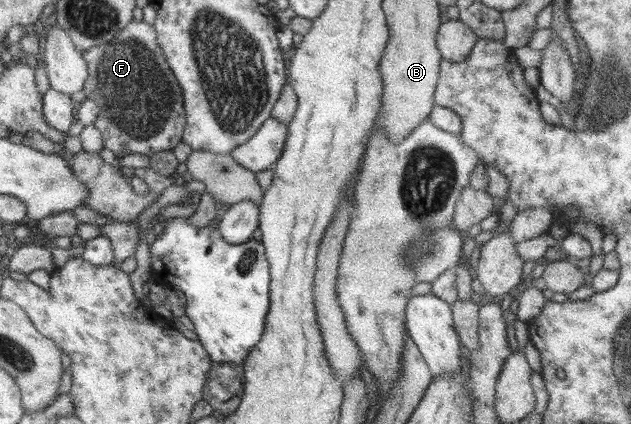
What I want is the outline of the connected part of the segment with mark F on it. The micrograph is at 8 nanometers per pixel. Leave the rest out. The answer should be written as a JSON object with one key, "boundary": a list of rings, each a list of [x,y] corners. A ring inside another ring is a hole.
{"boundary":[[[131,21],[109,43],[83,51],[82,57],[89,71],[83,92],[86,98],[94,100],[100,108],[92,125],[102,132],[105,148],[119,158],[127,154],[143,154],[150,157],[154,152],[172,150],[182,141],[186,125],[183,94],[169,64],[165,62],[153,25],[145,21]]]}

